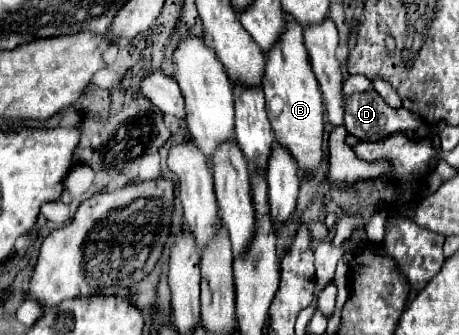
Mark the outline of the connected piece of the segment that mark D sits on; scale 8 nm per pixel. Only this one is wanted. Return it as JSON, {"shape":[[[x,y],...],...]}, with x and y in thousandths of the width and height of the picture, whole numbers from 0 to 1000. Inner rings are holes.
{"shape":[[[793,275],[793,281],[767,281],[754,293],[754,346],[749,376],[763,400],[780,406],[784,418],[824,418],[824,406],[841,406],[871,388],[911,388],[924,370],[924,352],[911,340],[898,340],[885,322],[850,322],[824,275]]]}

